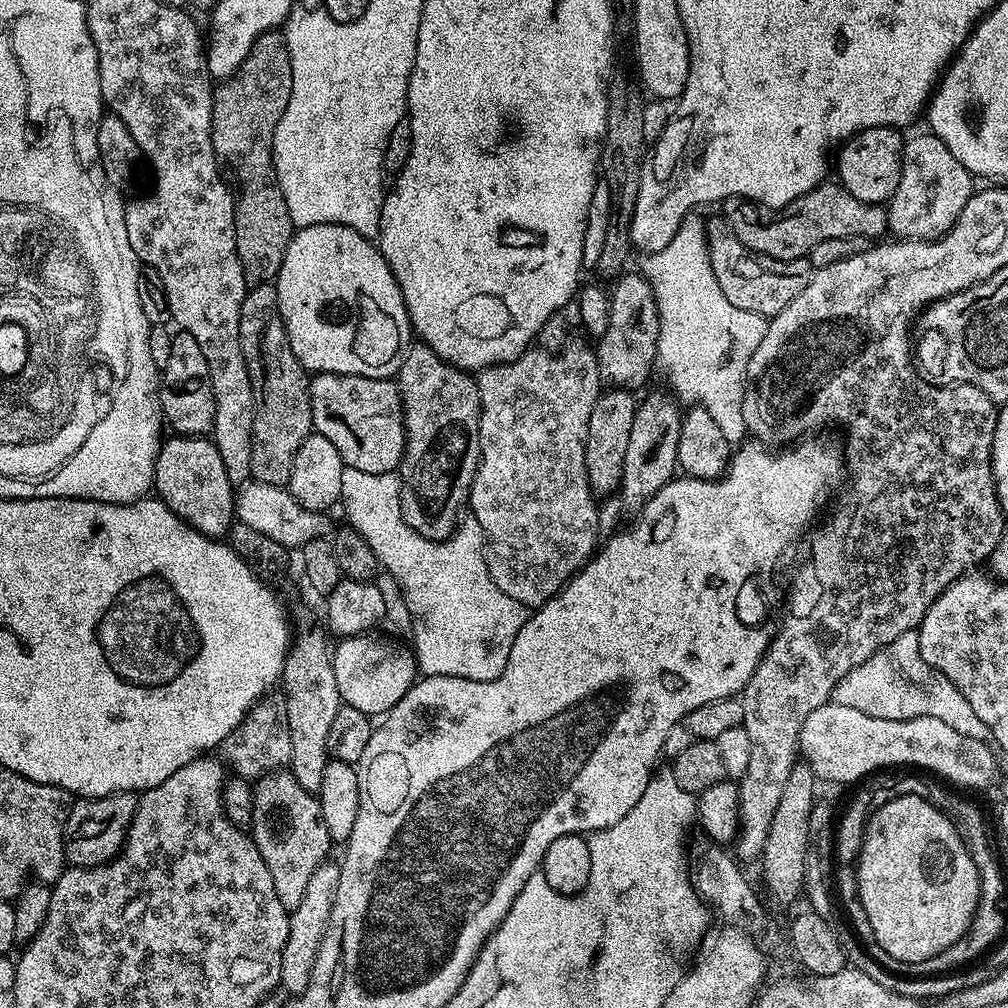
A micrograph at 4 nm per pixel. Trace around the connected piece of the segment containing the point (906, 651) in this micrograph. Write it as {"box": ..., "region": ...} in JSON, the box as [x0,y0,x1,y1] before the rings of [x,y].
{"box":[832,631,989,740],"region":[[[915,631],[894,638],[894,642],[890,642],[873,656],[866,658],[860,666],[854,666],[854,670],[850,670],[838,682],[832,692],[832,700],[842,706],[851,706],[854,710],[862,710],[862,714],[870,714],[874,718],[887,720],[909,720],[919,716],[938,718],[938,722],[954,726],[958,734],[966,734],[975,740],[989,739],[988,728],[978,718],[978,714],[974,714],[970,704],[962,698],[958,686],[954,686],[954,682],[950,682],[941,672],[922,662]]]}

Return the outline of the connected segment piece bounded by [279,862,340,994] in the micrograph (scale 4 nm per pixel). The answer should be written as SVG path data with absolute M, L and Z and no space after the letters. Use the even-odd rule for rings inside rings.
M330 862L314 870L314 878L310 878L310 886L306 886L306 894L302 894L302 902L291 909L288 921L290 934L286 938L286 946L282 952L282 970L280 971L281 989L285 988L288 994L299 994L306 990L310 982L310 974L314 966L314 958L320 949L324 932L328 928L330 910L334 906L334 894L338 890L340 865Z

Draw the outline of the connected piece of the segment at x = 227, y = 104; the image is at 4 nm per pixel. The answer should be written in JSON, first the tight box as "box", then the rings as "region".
{"box":[212,30,294,286],"region":[[[273,30],[263,32],[256,39],[254,46],[250,46],[248,57],[238,66],[236,73],[217,83],[212,94],[212,149],[216,155],[216,163],[229,177],[232,175],[240,183],[236,200],[236,253],[242,262],[245,281],[252,286],[271,281],[275,277],[294,231],[284,195],[280,190],[281,183],[278,181],[272,154],[272,138],[286,110],[291,89],[292,67],[288,47],[283,31]]]}

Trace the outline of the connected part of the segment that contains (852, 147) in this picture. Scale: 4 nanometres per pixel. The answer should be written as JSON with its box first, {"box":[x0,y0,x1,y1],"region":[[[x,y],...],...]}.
{"box":[834,128,905,204],"region":[[[864,128],[843,141],[834,156],[834,172],[840,175],[838,183],[854,194],[854,198],[867,204],[884,204],[891,200],[902,174],[904,142],[905,137],[895,128]]]}

